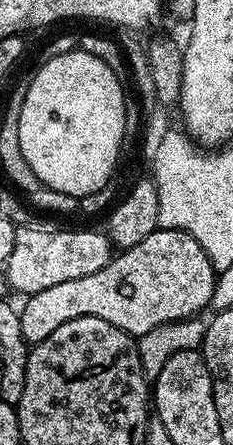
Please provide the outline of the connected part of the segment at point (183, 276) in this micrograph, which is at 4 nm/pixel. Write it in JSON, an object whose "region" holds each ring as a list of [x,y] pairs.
{"region":[[[158,228],[145,235],[137,247],[116,252],[101,271],[30,294],[19,309],[21,332],[32,347],[49,339],[69,319],[96,317],[138,339],[162,324],[202,314],[202,309],[211,305],[216,276],[209,255],[192,234]]]}

